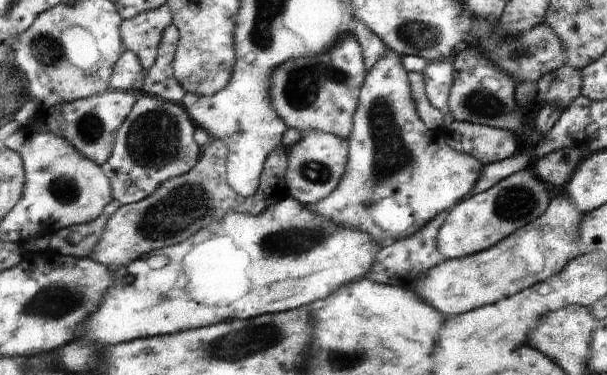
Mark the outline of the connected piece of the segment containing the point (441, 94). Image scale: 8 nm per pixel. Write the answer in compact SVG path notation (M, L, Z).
M450 60L430 61L424 71L424 87L429 103L447 113L447 99L453 81L453 64Z

